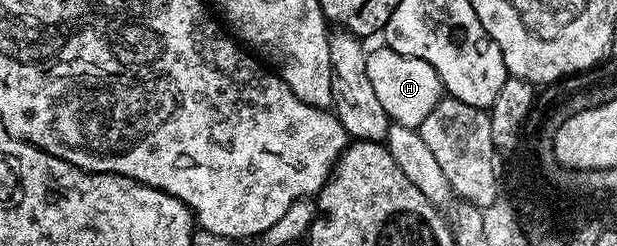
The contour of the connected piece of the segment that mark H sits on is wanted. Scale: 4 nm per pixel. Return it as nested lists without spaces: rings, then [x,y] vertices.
[[[387,48],[371,51],[366,60],[366,76],[370,76],[370,84],[378,96],[382,108],[386,108],[389,119],[398,125],[419,128],[426,116],[434,112],[445,93],[438,72],[426,60],[418,60],[410,56],[402,56]]]

